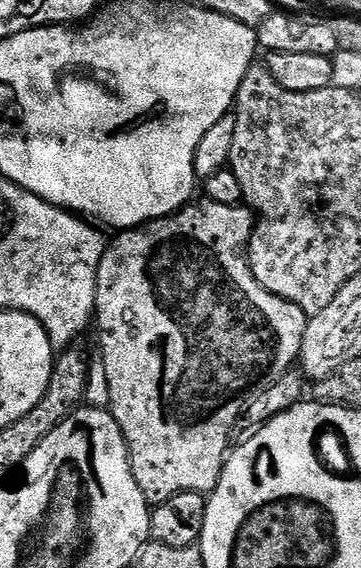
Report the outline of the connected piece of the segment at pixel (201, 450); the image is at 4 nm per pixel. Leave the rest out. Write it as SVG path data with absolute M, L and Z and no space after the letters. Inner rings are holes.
M205 198L198 199L184 208L179 208L170 216L162 216L159 220L149 220L136 228L119 231L115 235L118 237L114 241L112 239L109 241L98 267L94 314L96 328L98 324L98 344L102 347L100 358L104 362L104 374L108 374L108 390L110 391L108 411L116 418L126 439L130 469L136 478L136 486L140 486L147 504L151 506L163 504L165 500L181 492L203 494L213 492L220 482L222 467L228 459L228 449L232 444L234 428L238 421L245 417L247 406L264 390L268 390L272 382L276 382L284 373L295 367L302 349L302 339L308 319L306 312L300 310L300 306L264 290L260 282L256 282L247 257L244 255L250 243L250 235L254 232L255 213L242 204L224 206L220 202L212 202Z

